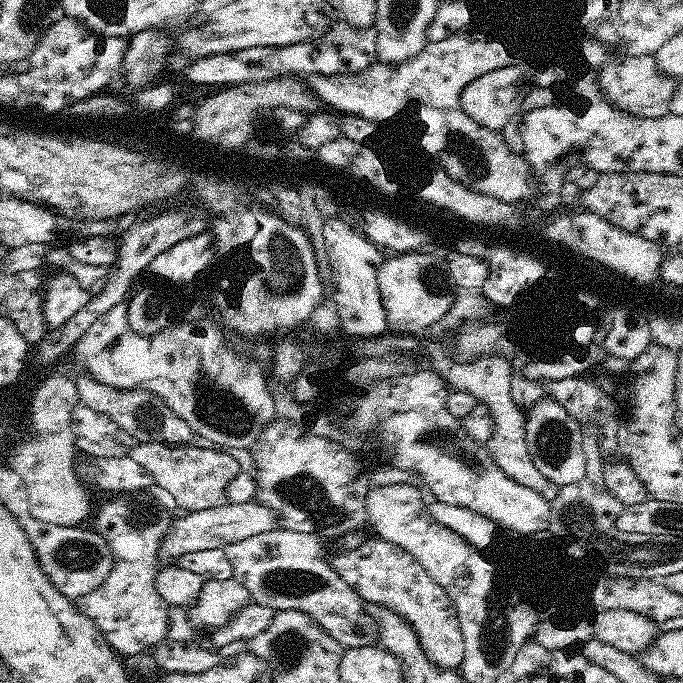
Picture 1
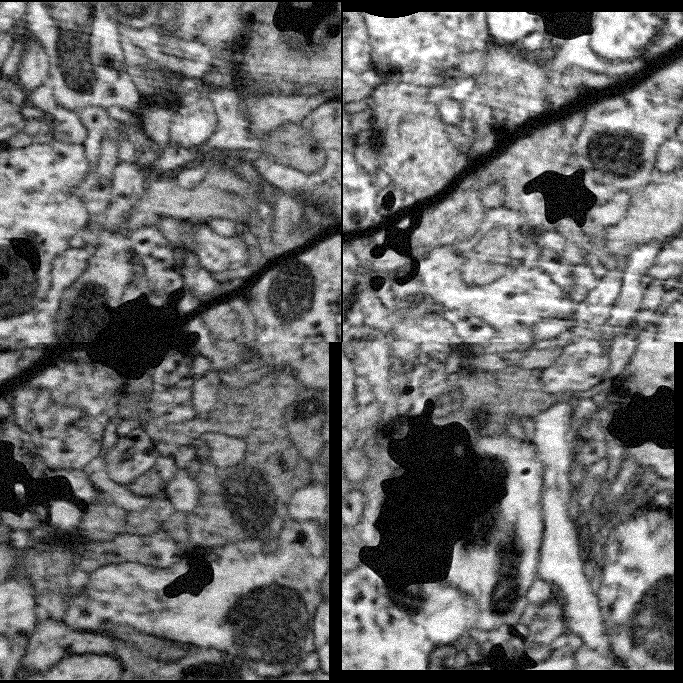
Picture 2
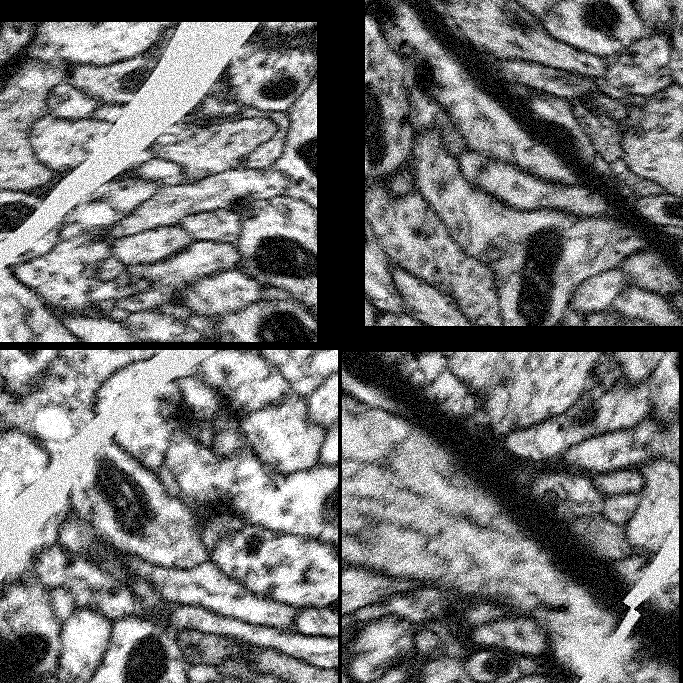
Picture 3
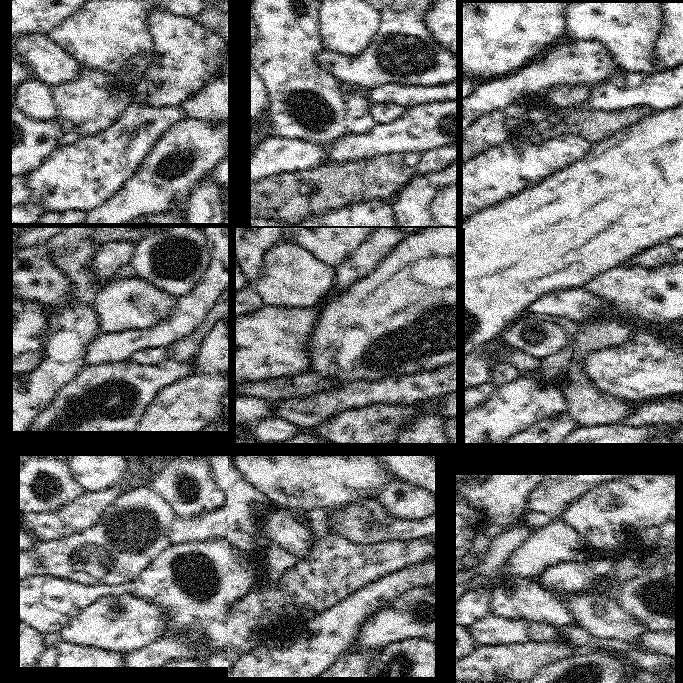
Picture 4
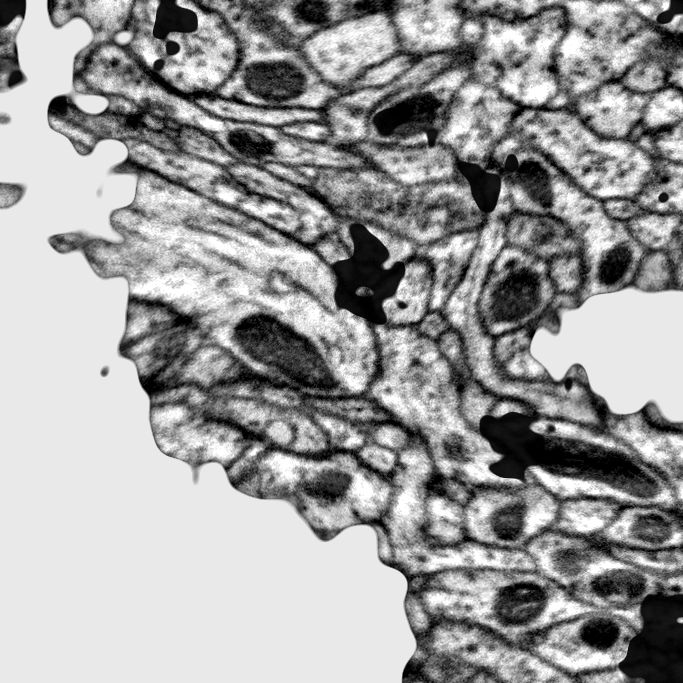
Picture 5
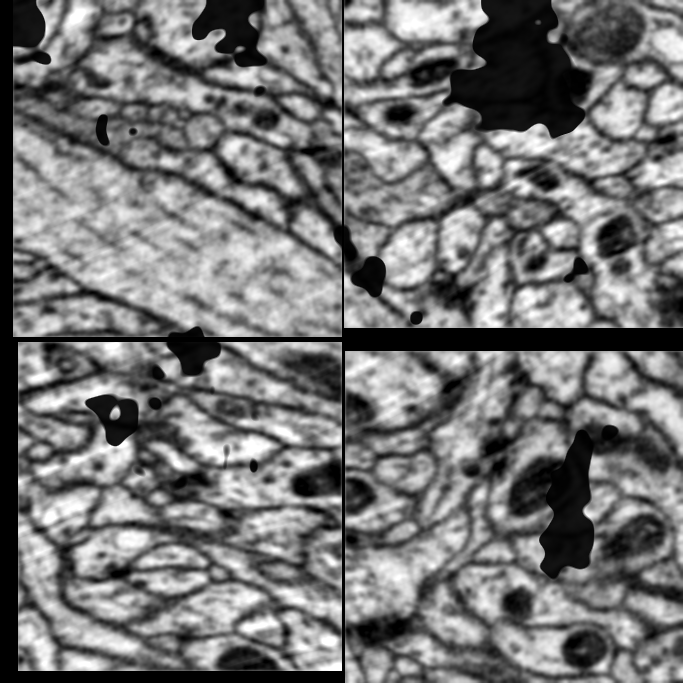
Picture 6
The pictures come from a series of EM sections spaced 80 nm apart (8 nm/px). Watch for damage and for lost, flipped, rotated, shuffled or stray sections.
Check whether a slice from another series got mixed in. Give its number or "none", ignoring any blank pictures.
2

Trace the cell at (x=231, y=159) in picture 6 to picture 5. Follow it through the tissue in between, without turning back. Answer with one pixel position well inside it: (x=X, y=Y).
(x=318, y=218)

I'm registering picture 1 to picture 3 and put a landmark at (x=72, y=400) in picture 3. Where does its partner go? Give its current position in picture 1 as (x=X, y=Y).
(x=439, y=102)

